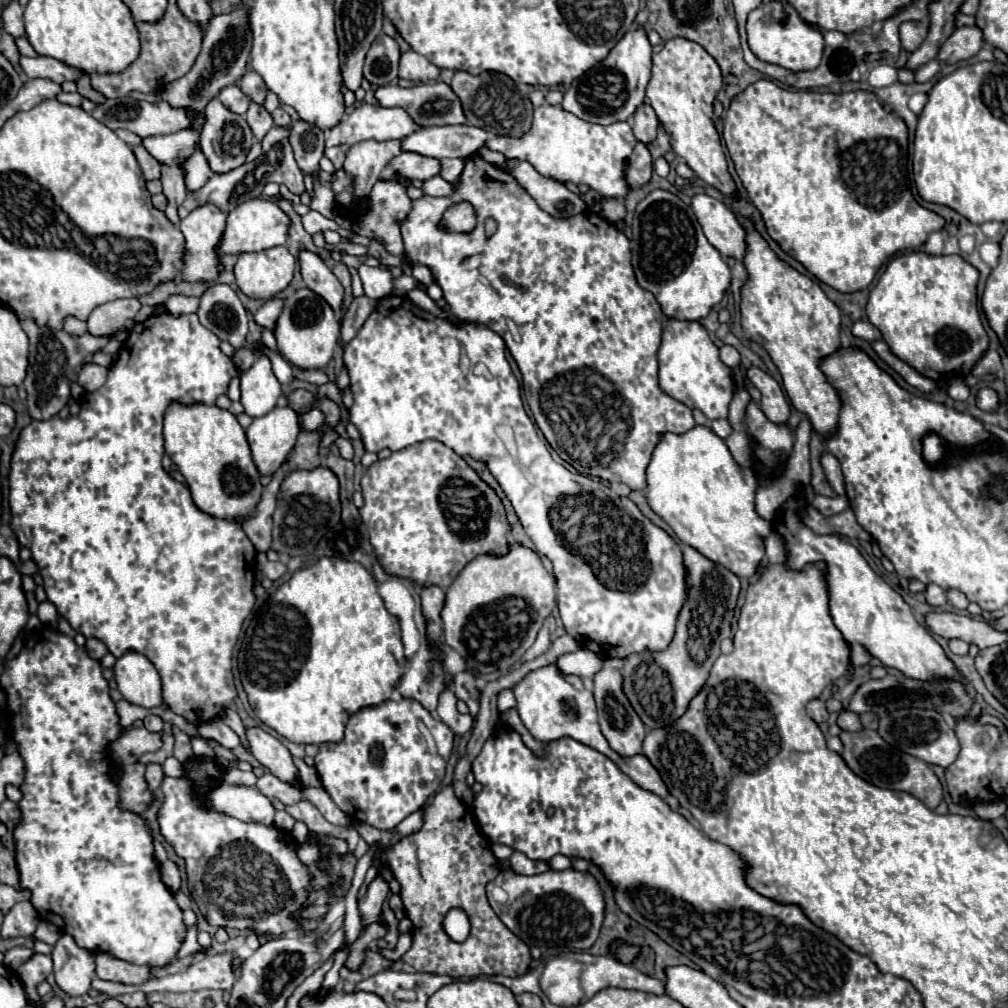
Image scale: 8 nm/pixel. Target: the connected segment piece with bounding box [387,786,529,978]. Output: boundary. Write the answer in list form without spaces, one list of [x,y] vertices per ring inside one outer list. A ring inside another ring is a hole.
[[[453,786],[441,788],[425,806],[423,828],[397,842],[387,852],[389,868],[401,884],[401,900],[407,918],[413,922],[413,946],[401,956],[417,972],[447,974],[453,978],[473,976],[521,976],[529,970],[529,946],[521,942],[491,910],[485,886],[509,868],[493,856],[487,838],[479,832],[473,812],[455,796]],[[451,908],[463,908],[471,924],[471,934],[463,944],[451,942],[443,932],[443,916]]]

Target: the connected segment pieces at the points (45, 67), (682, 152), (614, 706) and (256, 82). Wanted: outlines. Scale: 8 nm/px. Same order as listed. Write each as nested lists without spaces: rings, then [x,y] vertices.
[[[21,56],[19,64],[21,64],[23,72],[27,74],[27,78],[31,78],[31,80],[47,78],[47,80],[61,84],[65,80],[77,80],[81,76],[81,70],[65,66],[63,62],[59,62],[55,58],[47,58],[47,56],[35,56],[35,58]]]
[[[671,38],[659,54],[653,54],[653,76],[647,86],[647,102],[655,110],[665,132],[669,132],[673,152],[681,156],[701,180],[719,188],[723,194],[733,194],[735,184],[727,172],[719,134],[711,120],[713,100],[721,84],[721,70],[703,46],[687,38]]]
[[[607,658],[603,668],[599,670],[599,674],[595,674],[593,694],[595,694],[595,702],[597,702],[599,726],[601,726],[603,736],[607,738],[613,752],[617,752],[623,758],[629,758],[629,756],[641,754],[641,746],[643,746],[643,740],[647,736],[647,728],[643,726],[641,718],[635,714],[635,710],[631,708],[631,704],[627,702],[627,698],[621,690],[621,680],[623,680],[621,678],[621,666],[623,666],[623,660]]]
[[[249,72],[249,74],[245,74],[241,80],[239,80],[239,86],[241,86],[241,90],[253,100],[253,102],[257,102],[257,104],[265,104],[265,94],[267,94],[267,86],[265,86],[265,82],[263,82],[263,78],[259,76],[259,74],[255,74],[255,72]]]

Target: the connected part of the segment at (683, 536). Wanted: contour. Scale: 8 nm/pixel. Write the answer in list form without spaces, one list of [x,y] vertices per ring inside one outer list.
[[[695,426],[683,436],[665,434],[659,446],[653,450],[651,464],[647,468],[647,500],[649,506],[673,528],[677,538],[703,556],[725,566],[739,578],[753,578],[759,564],[765,558],[765,538],[771,532],[771,522],[763,520],[755,512],[755,474],[751,468],[741,468],[725,442],[707,426]]]

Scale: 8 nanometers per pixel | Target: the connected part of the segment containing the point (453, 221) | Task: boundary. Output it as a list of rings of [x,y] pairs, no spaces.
[[[463,202],[463,204],[453,206],[451,210],[447,210],[443,222],[445,222],[445,226],[449,230],[455,230],[455,232],[473,230],[473,226],[475,226],[475,214],[471,210],[471,204]]]

